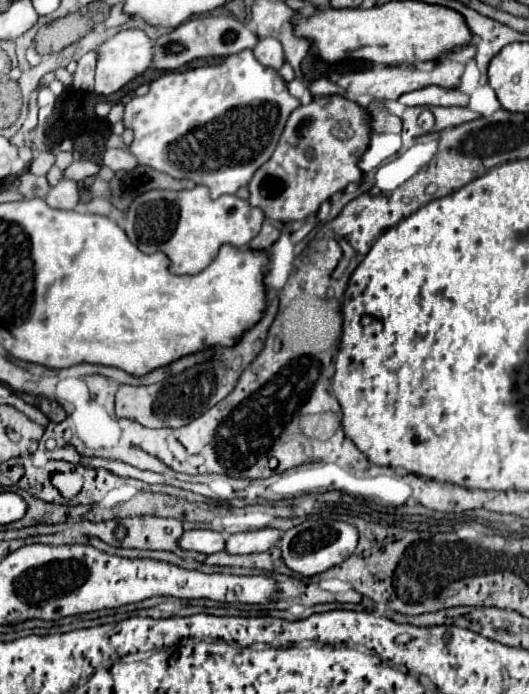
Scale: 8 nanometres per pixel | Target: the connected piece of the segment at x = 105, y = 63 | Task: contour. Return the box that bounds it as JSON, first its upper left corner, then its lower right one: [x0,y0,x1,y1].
[95,29,155,95]

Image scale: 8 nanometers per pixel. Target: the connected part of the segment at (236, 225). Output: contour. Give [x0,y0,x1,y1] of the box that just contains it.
[125,185,263,275]

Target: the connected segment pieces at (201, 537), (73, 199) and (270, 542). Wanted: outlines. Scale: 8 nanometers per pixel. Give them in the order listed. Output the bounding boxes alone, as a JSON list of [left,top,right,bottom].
[[179,531,225,553],[47,179,79,209],[227,529,283,555]]

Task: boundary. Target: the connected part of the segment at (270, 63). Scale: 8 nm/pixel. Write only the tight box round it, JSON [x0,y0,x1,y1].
[253,37,285,69]

